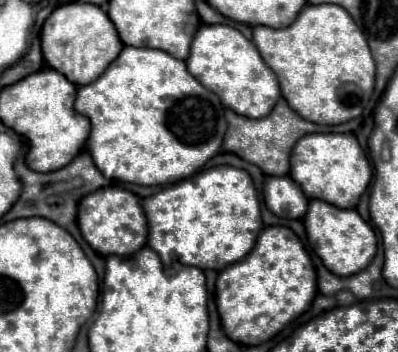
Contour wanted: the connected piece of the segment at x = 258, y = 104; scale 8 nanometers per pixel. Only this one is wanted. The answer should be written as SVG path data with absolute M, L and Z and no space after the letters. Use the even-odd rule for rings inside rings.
M201 25L191 43L187 57L189 71L215 95L221 103L239 115L259 119L269 115L273 103L281 97L275 73L263 63L257 47L229 25Z

